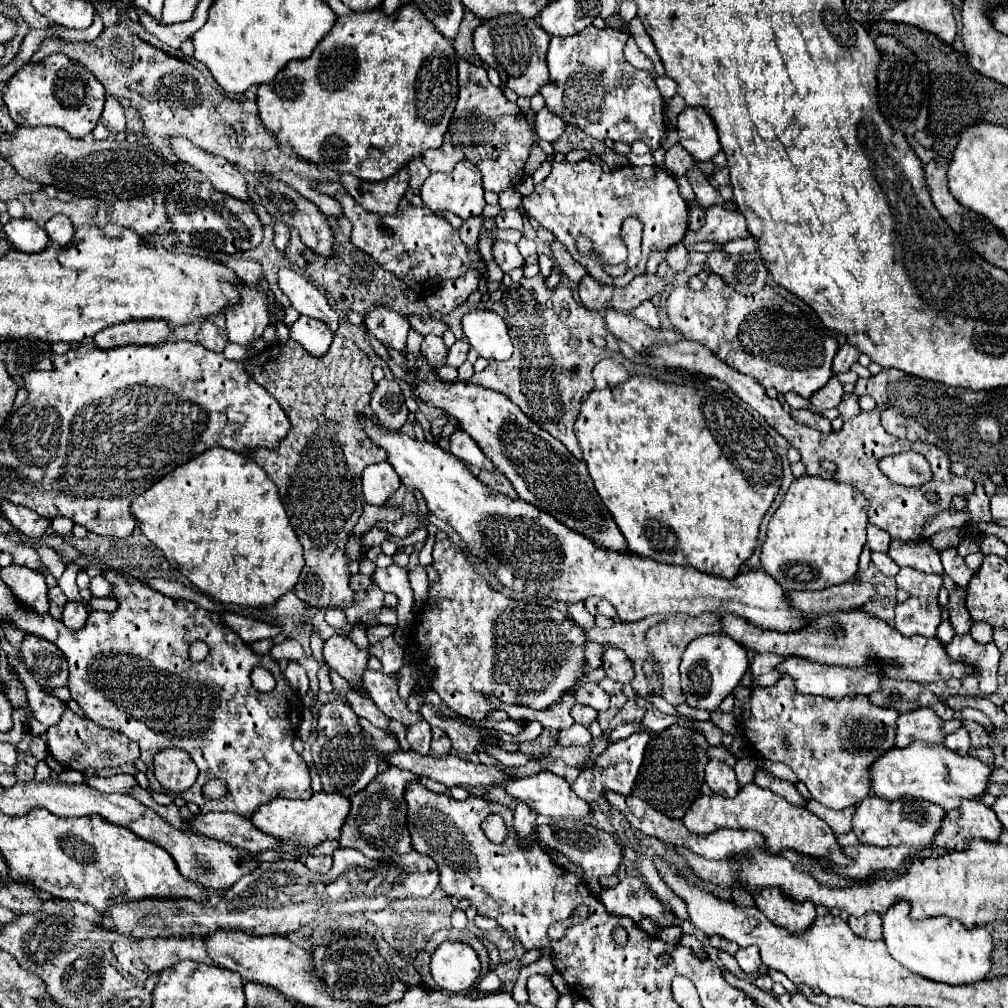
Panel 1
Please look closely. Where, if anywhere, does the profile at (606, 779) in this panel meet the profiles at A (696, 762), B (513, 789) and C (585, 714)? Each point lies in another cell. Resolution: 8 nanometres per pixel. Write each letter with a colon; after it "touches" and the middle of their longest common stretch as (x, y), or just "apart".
A: touches (641, 764)
B: touches (578, 796)
C: apart

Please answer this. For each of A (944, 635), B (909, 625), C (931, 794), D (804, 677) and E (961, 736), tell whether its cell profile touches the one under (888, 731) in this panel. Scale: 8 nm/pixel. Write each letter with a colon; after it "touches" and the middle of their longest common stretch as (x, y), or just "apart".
A: apart
B: apart
C: touches (871, 764)
D: touches (818, 694)
E: apart

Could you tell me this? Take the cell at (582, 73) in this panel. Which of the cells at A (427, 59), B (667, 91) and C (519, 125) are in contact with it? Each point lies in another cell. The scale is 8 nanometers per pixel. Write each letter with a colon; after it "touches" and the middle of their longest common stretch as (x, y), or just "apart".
A: apart
B: touches (659, 91)
C: apart

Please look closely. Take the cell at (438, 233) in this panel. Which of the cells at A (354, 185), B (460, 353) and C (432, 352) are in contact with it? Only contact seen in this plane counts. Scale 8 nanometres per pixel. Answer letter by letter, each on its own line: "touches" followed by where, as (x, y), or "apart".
A: touches (363, 205)
B: apart
C: apart

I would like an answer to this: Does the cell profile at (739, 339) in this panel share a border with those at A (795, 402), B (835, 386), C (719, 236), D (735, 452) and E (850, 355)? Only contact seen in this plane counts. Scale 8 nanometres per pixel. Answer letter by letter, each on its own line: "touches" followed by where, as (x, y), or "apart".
A: touches (797, 394)
B: touches (821, 387)
C: apart
D: apart
E: touches (832, 361)

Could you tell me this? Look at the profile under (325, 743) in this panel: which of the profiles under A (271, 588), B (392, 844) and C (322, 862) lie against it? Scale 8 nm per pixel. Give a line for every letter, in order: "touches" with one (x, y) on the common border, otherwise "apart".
A: apart
B: touches (369, 782)
C: apart

